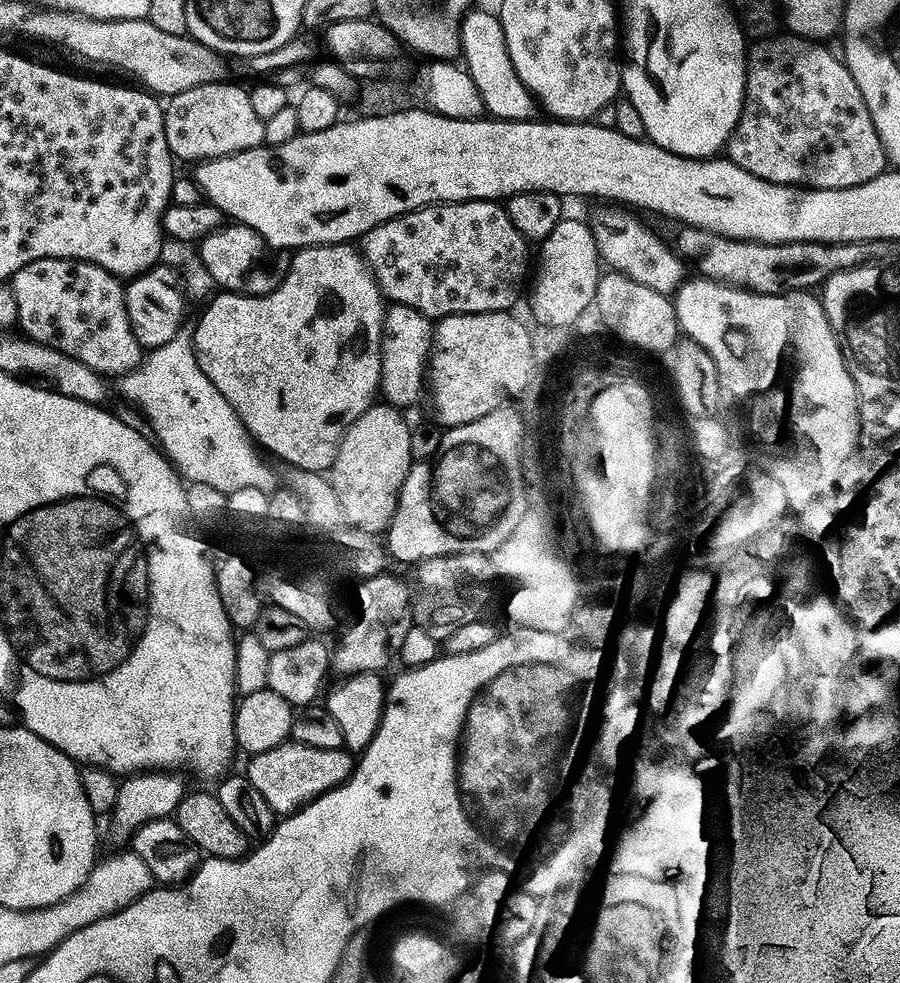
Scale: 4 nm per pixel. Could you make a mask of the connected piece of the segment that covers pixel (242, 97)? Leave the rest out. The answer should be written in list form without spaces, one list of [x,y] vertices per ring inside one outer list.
[[[203,84],[190,90],[182,90],[177,96],[167,101],[164,109],[164,125],[166,126],[166,142],[170,146],[173,157],[177,161],[192,160],[203,162],[216,160],[220,156],[233,156],[235,152],[245,152],[264,144],[264,122],[258,118],[254,105],[250,103],[250,91],[240,84]]]

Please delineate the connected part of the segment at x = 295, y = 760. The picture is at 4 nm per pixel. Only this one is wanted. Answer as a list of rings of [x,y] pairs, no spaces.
[[[295,742],[282,743],[274,750],[266,750],[262,754],[251,757],[247,762],[249,764],[246,779],[257,788],[258,793],[262,794],[262,798],[270,805],[277,803],[276,788],[280,788],[284,784],[284,775],[288,772],[287,764],[292,767],[292,772],[296,775],[292,780],[293,786],[308,788],[309,793],[307,795],[312,798],[328,791],[329,788],[335,788],[336,785],[341,784],[354,767],[353,757],[340,748],[318,749]]]

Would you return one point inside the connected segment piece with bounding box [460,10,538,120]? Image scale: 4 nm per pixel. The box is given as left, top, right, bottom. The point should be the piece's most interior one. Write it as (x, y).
(482, 43)

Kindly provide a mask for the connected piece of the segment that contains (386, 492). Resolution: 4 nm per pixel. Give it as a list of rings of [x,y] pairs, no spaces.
[[[387,402],[373,403],[357,420],[347,425],[344,429],[344,437],[340,440],[340,449],[336,455],[336,461],[330,469],[332,485],[338,490],[338,498],[346,509],[346,514],[354,522],[361,533],[383,533],[392,523],[396,506],[400,502],[400,491],[404,485],[404,479],[412,469],[413,458],[410,450],[410,434],[412,428],[404,421],[405,413],[401,409],[392,407]]]

